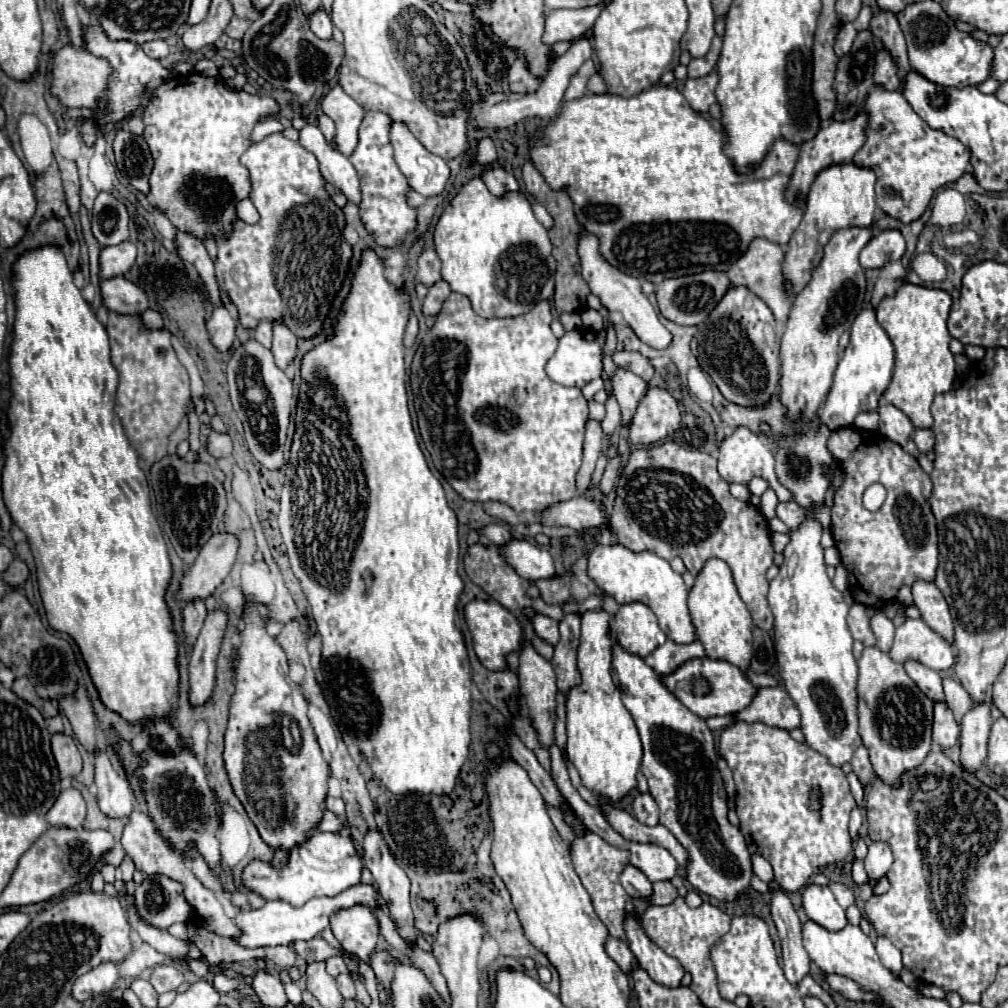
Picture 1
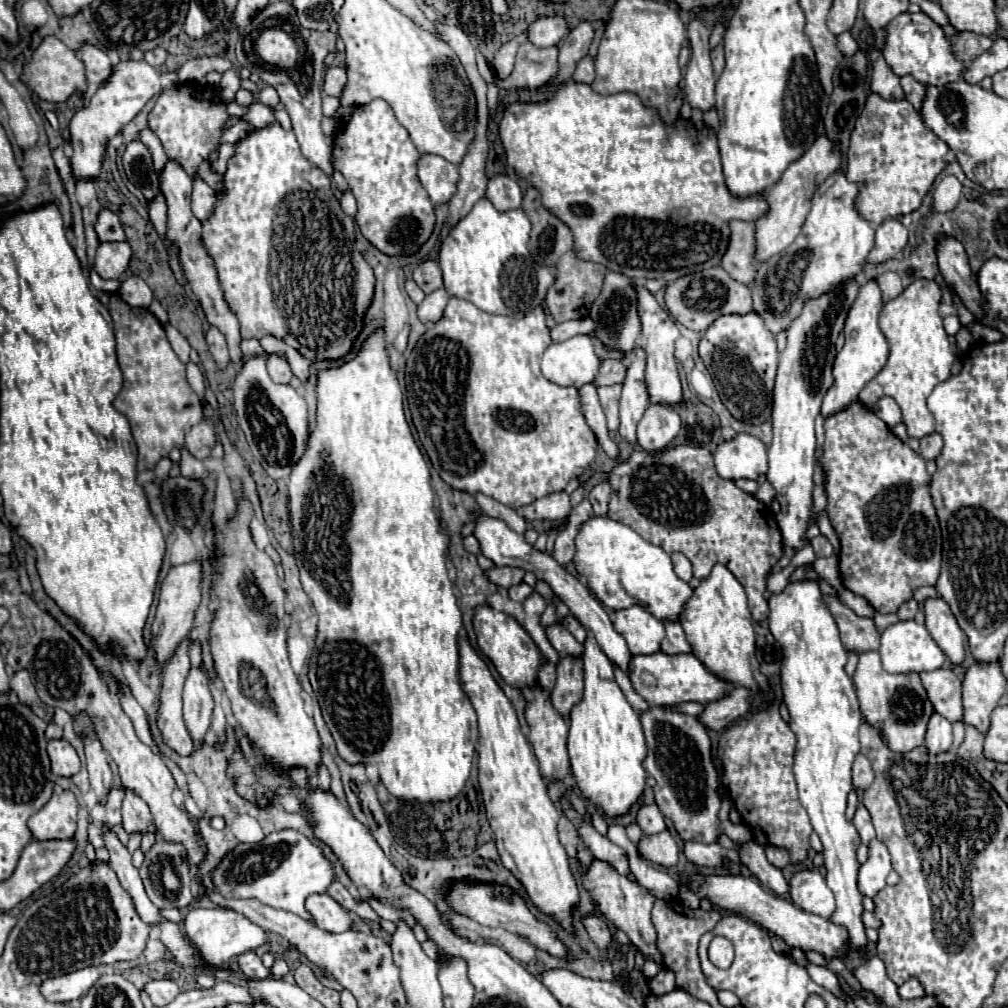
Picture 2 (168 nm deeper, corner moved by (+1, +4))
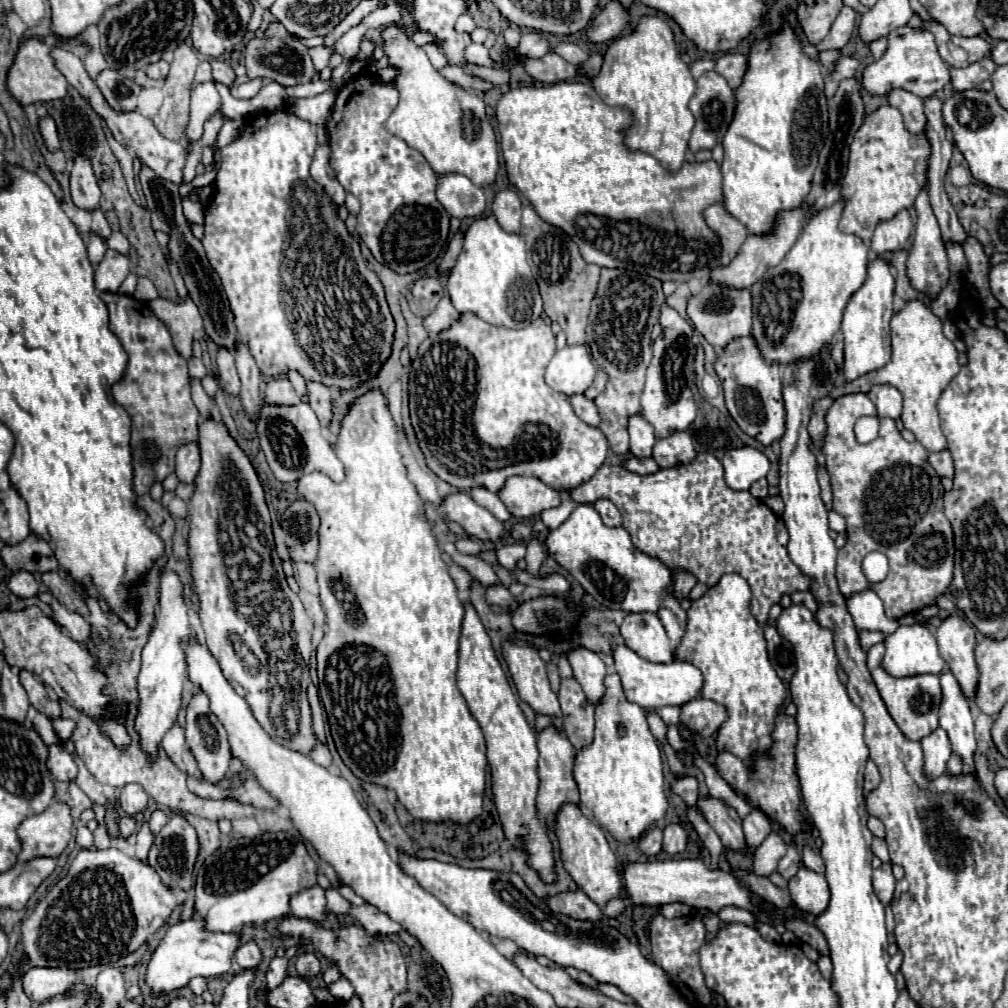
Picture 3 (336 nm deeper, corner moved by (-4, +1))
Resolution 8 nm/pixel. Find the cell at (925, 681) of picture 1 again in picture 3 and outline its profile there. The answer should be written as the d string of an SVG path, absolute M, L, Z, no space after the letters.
M950 671L940 673L942 703L940 703L940 727L948 733L952 741L952 751L972 765L972 755L976 749L974 737L974 715L970 697L960 689L960 683Z

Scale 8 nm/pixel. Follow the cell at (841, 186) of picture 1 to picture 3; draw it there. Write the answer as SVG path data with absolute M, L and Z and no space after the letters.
M838 199L834 205L820 209L804 233L798 237L794 247L788 251L780 265L768 269L768 273L752 285L752 303L754 303L754 337L764 353L766 361L792 363L796 357L812 357L824 345L830 345L836 331L840 329L844 309L850 297L864 285L868 275L868 247L866 243L852 233L844 233L838 229L838 221L844 209L844 199Z

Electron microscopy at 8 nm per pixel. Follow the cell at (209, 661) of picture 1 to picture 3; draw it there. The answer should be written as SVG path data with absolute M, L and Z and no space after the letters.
M196 691L188 709L186 709L186 741L198 761L198 767L202 771L202 777L210 783L218 783L226 777L228 773L228 761L230 761L230 745L228 745L228 737L226 737L226 729L220 725L218 717L210 711L210 701L208 695L204 691Z

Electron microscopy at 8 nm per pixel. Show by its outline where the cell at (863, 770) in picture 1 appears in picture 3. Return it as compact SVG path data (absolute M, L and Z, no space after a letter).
M868 761L866 763L866 771L864 771L864 793L870 793L872 789L876 789L878 783L880 783L878 767L872 761Z

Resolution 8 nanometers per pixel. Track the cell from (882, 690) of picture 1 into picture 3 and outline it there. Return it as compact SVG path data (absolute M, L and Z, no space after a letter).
M884 643L874 645L868 651L868 669L870 675L880 691L880 697L898 725L898 729L904 733L906 739L910 741L920 741L926 737L932 729L938 727L938 705L940 705L940 683L936 675L914 675L914 677L892 677L888 675L882 667L872 667L872 657L884 657Z

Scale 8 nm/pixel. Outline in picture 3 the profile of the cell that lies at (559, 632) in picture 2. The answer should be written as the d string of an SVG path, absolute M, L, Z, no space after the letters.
M576 647L566 657L572 665L574 679L584 687L588 701L596 705L596 701L604 695L604 677L608 673L606 665L594 651L586 647Z

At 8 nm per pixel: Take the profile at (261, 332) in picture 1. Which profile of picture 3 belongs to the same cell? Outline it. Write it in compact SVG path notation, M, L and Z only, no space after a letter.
M306 381L308 387L308 403L314 409L314 413L318 415L322 425L328 425L332 411L330 411L330 401L332 401L332 391L330 387L316 383L316 381Z

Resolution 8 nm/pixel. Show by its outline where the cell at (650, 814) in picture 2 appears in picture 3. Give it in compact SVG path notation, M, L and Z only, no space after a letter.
M660 827L648 829L648 833L640 841L640 849L646 855L656 855L662 849L662 829Z

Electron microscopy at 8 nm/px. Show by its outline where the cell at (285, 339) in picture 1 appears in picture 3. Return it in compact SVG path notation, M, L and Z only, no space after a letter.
M274 377L266 383L264 401L268 401L268 405L294 405L300 397L286 377Z

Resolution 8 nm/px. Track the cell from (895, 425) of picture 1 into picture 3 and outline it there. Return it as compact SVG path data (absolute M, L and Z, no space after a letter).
M876 385L870 389L868 397L874 401L878 409L878 417L900 419L902 415L902 395L892 385Z

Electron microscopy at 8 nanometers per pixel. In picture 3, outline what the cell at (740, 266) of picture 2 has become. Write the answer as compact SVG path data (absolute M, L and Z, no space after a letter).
M712 205L704 211L706 223L712 227L712 231L716 231L720 235L720 243L722 243L722 265L728 267L730 261L738 255L740 247L744 245L746 237L748 237L748 229L736 219L732 217L724 205Z

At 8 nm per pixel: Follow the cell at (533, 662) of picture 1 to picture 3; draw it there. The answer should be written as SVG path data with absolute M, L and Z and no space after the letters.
M550 725L544 731L540 731L538 735L538 751L540 751L540 759L538 759L538 775L540 775L540 789L538 789L538 813L540 817L550 817L554 815L562 803L566 801L568 791L576 789L576 781L572 777L572 763L574 763L574 747L568 741L568 737L562 733L562 729Z

